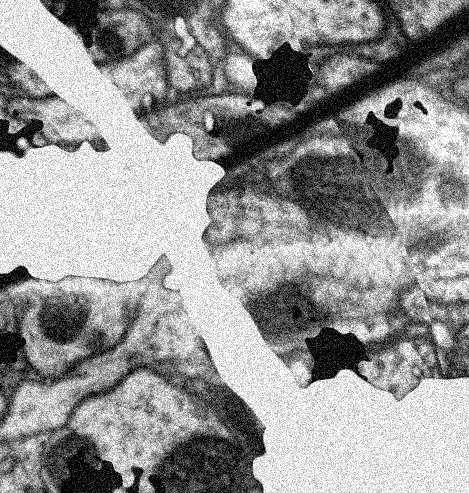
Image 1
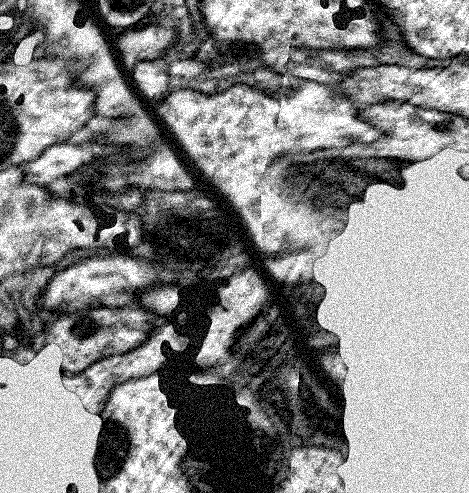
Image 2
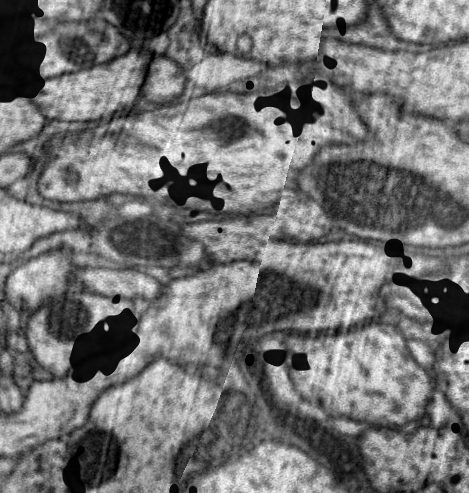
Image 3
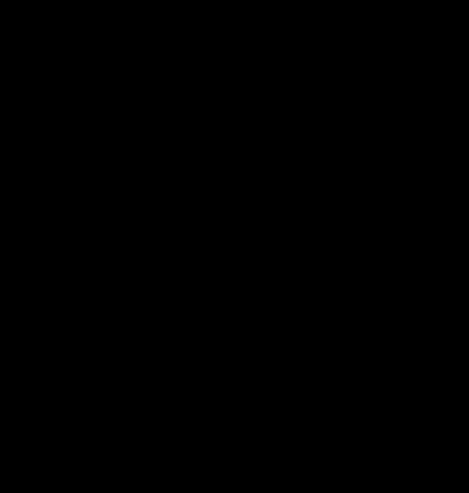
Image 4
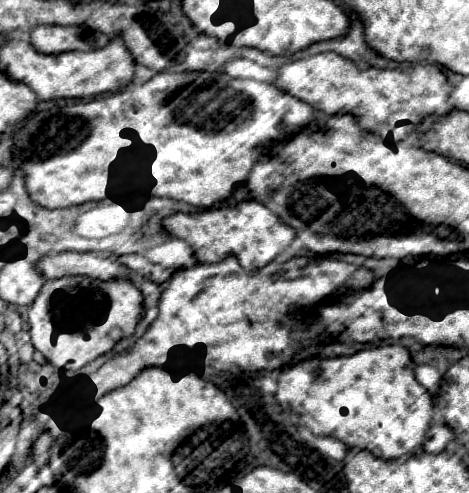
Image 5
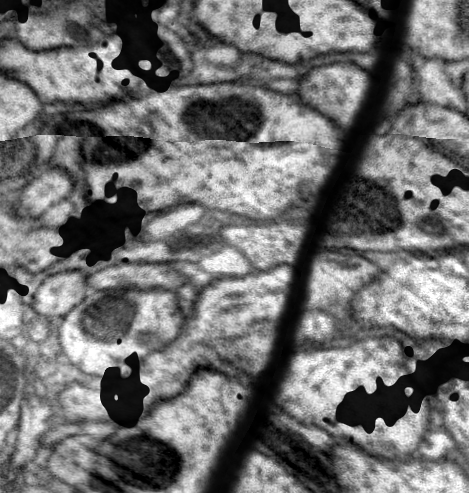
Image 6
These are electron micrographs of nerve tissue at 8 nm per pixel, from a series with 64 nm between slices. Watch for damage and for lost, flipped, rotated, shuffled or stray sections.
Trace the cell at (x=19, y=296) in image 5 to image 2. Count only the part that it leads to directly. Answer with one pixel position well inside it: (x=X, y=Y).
(x=109, y=281)

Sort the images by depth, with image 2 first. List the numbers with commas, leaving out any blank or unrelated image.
2, 3, 1, 6, 5

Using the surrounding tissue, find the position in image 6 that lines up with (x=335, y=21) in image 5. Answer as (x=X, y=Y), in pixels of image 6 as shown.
(x=352, y=28)

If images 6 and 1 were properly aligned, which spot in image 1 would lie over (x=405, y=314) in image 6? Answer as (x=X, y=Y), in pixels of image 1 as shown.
(x=430, y=282)

